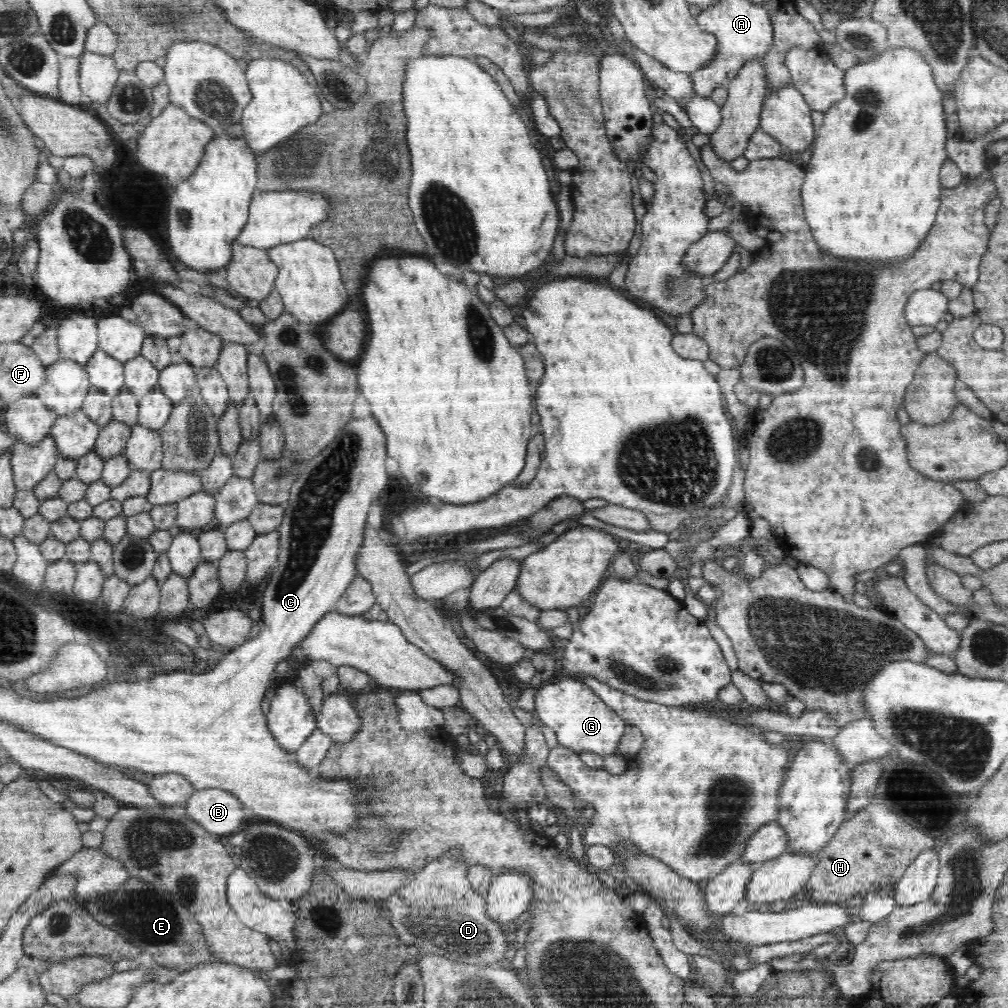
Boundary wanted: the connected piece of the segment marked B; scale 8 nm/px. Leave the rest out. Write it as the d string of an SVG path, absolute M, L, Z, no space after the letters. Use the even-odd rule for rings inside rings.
M222 789L195 790L184 807L190 819L213 836L234 834L250 818L238 798Z

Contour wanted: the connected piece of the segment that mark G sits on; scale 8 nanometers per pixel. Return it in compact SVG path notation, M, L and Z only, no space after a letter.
M562 680L540 687L534 695L534 702L535 714L554 731L558 744L567 750L578 755L591 752L602 758L615 754L618 741L624 734L625 720L610 710L584 681Z

